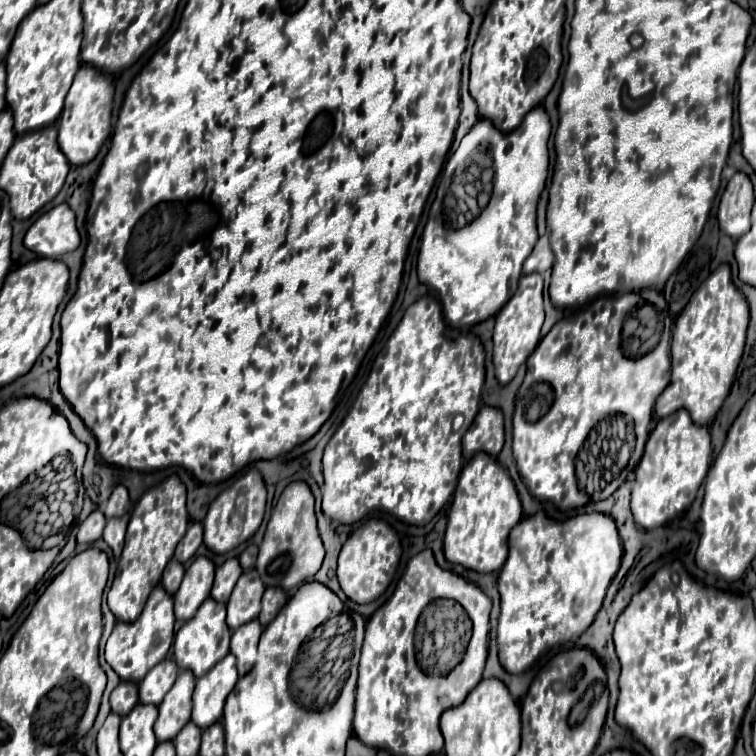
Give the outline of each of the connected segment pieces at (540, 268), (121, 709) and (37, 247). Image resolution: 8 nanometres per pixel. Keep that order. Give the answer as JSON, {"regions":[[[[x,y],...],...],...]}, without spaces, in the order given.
{"regions":[[[[548,234],[540,236],[532,254],[526,258],[524,262],[524,270],[522,274],[544,274],[546,270],[550,270],[554,264],[554,254],[552,254],[552,248],[550,248],[550,242],[548,242]]],[[[120,682],[110,694],[112,712],[124,716],[138,704],[138,686],[134,682]]],[[[68,204],[42,214],[26,232],[24,246],[44,258],[58,258],[80,246],[76,216]]]]}

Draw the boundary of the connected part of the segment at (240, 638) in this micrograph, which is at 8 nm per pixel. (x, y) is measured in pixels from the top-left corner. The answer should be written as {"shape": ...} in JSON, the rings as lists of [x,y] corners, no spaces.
{"shape":[[[252,620],[238,630],[232,632],[232,642],[230,642],[230,652],[238,660],[238,674],[244,676],[256,662],[258,654],[258,640],[262,634],[262,626],[258,620]]]}

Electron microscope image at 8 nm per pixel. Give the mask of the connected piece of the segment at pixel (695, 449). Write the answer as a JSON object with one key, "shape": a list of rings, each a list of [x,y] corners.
{"shape":[[[686,410],[662,418],[650,432],[644,456],[636,468],[636,484],[630,502],[634,522],[644,530],[652,530],[686,512],[706,478],[710,462],[712,444],[708,428],[696,426]]]}

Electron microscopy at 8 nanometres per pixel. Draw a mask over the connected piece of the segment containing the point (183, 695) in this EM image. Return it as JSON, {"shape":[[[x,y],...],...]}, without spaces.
{"shape":[[[190,670],[178,674],[176,684],[164,696],[158,706],[158,720],[154,724],[154,734],[158,742],[172,742],[176,734],[190,722],[192,712],[192,692],[196,678]]]}

